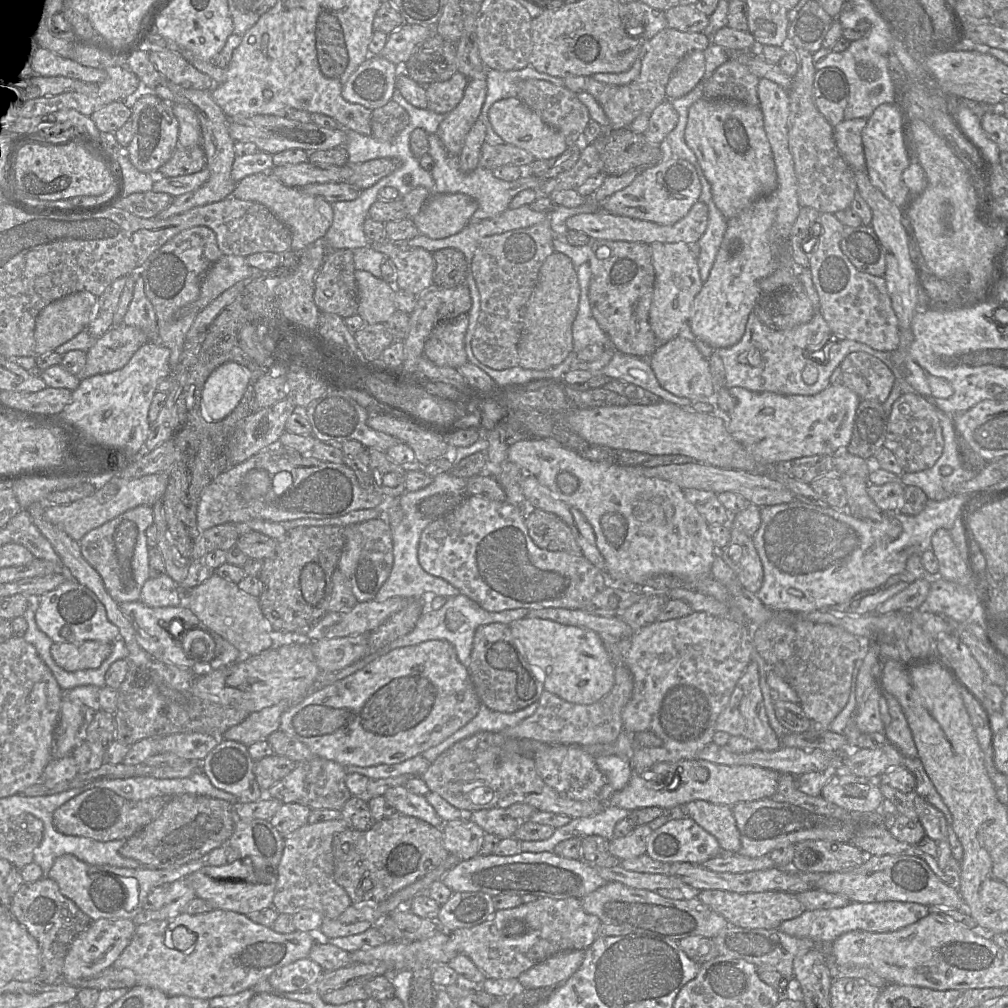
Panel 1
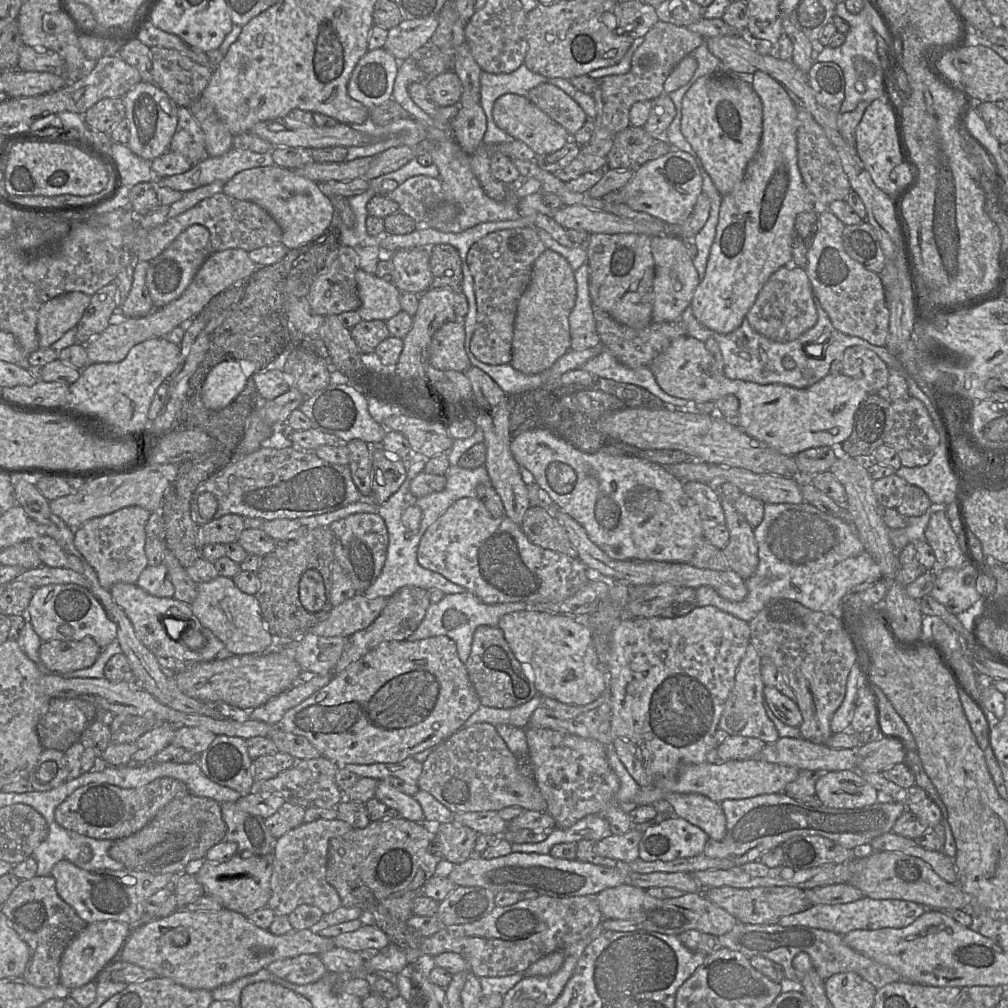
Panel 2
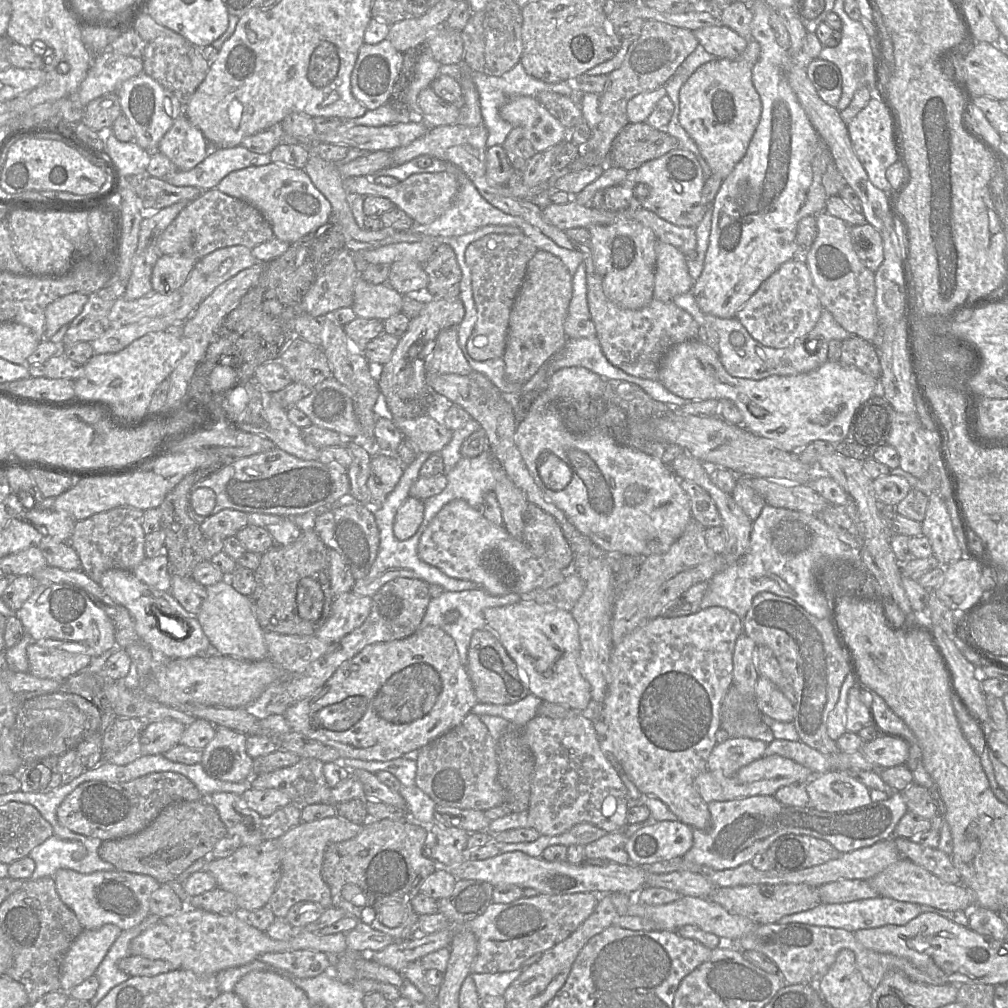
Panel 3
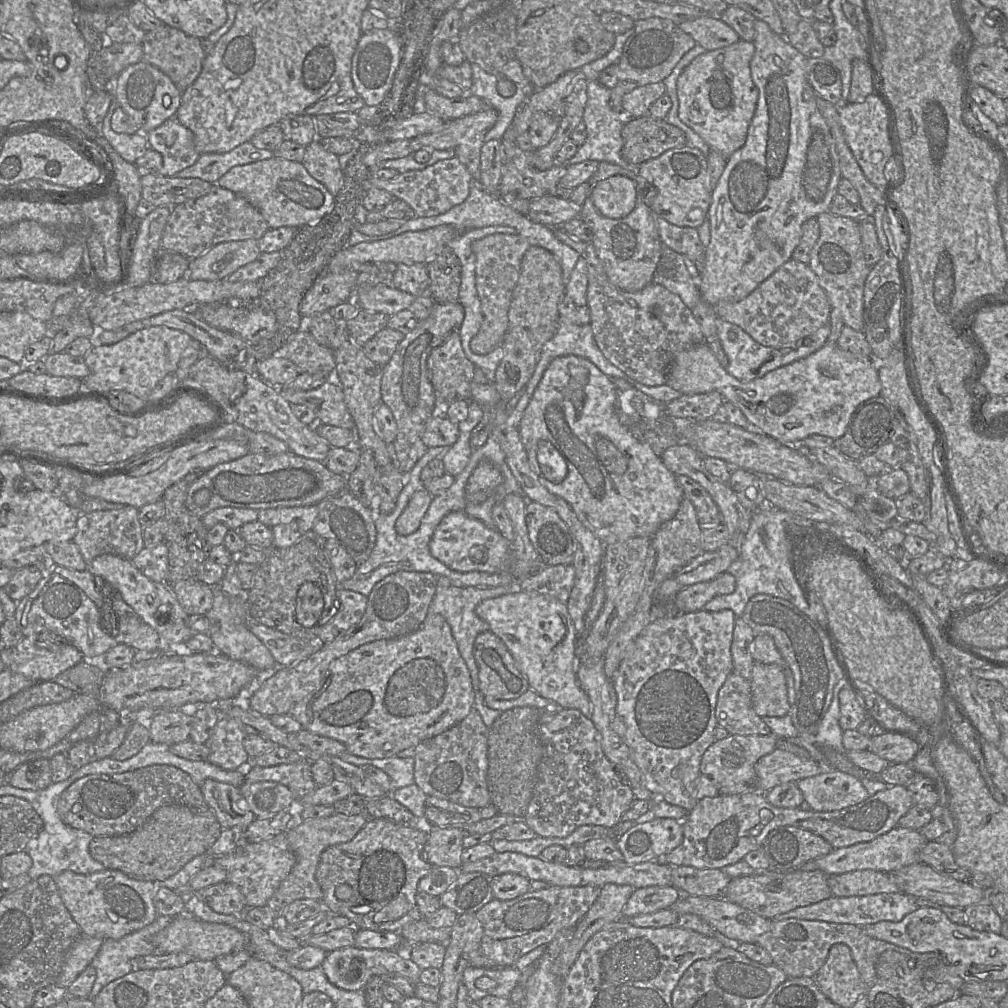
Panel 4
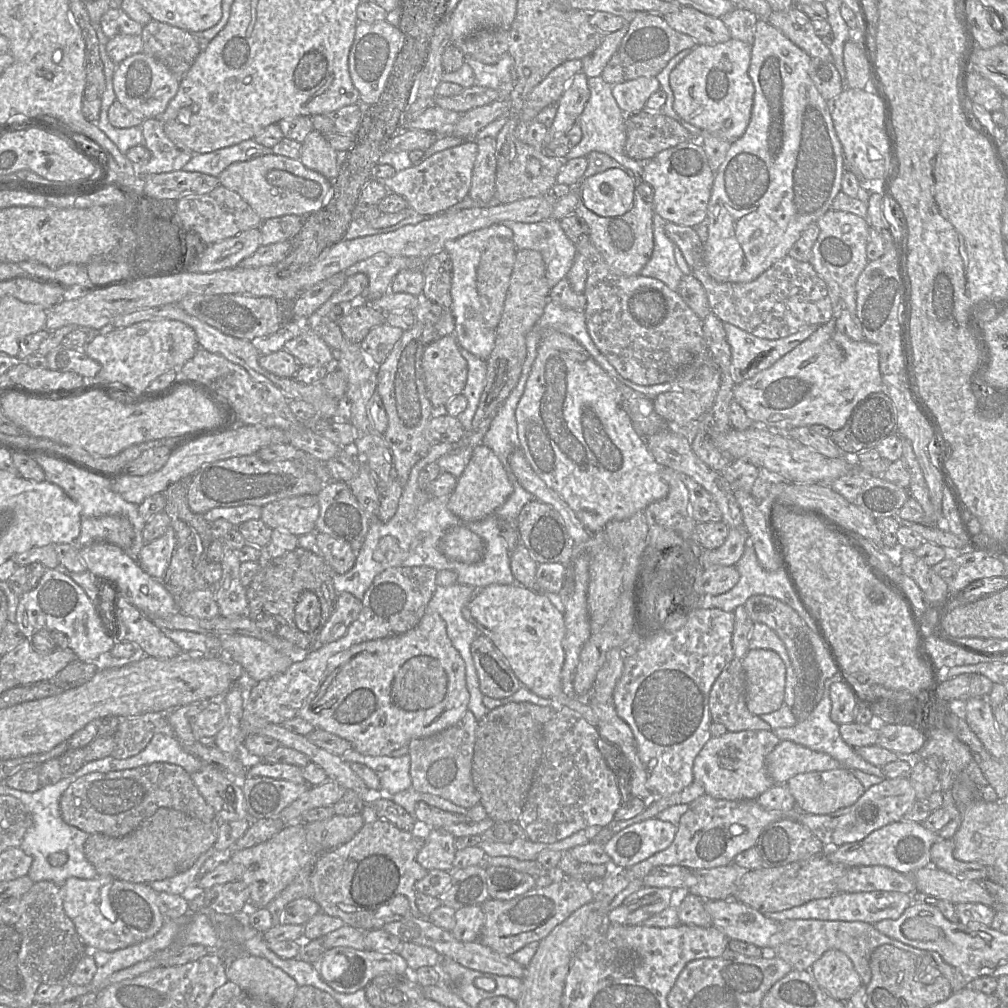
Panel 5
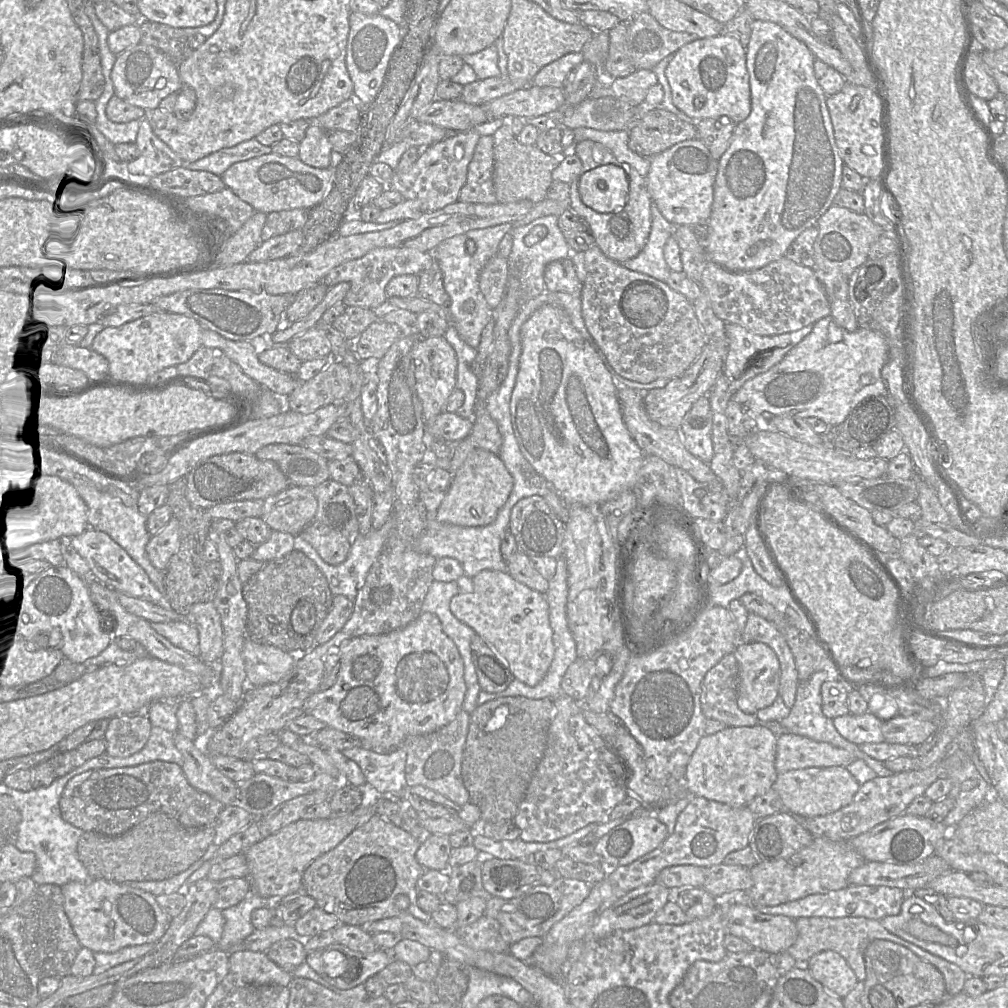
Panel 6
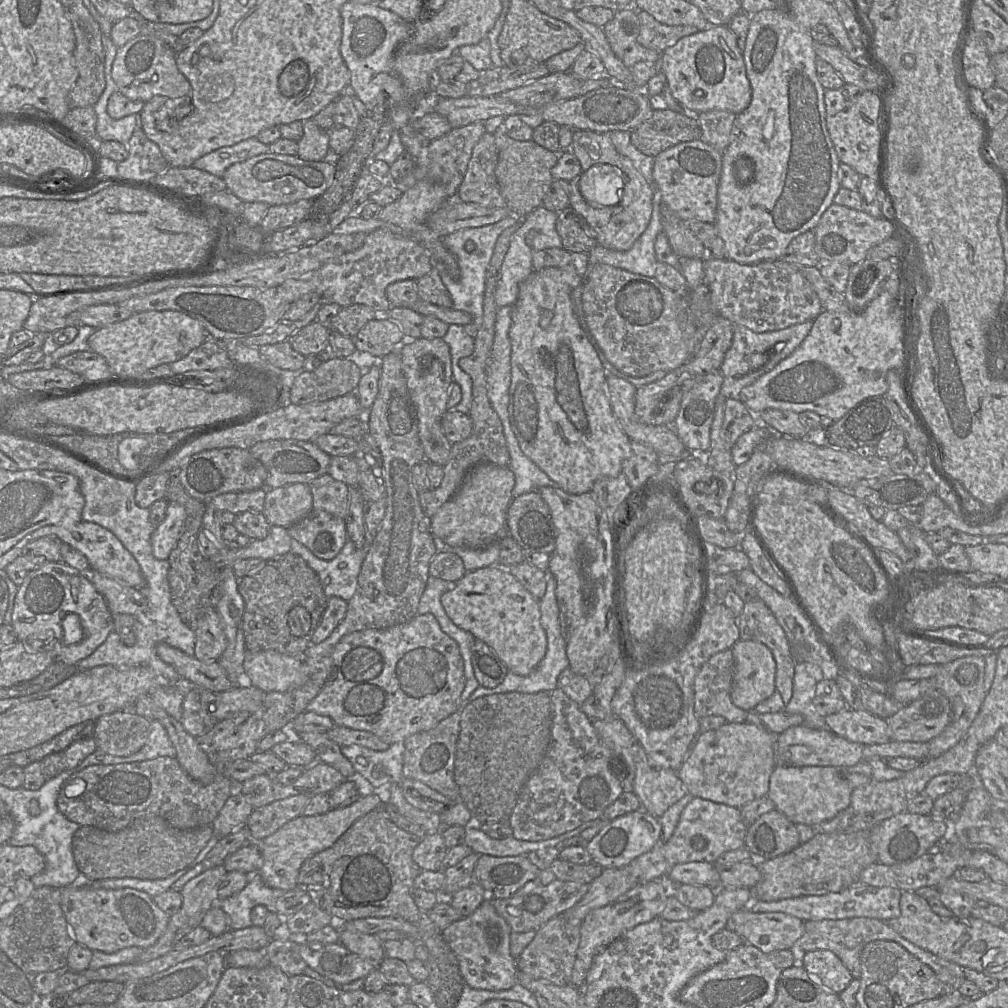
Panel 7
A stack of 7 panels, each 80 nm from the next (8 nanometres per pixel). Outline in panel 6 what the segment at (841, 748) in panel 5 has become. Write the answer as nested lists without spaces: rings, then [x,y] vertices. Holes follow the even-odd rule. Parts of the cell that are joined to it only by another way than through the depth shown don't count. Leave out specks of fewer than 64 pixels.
[[[829,663],[828,667],[812,674],[807,680],[799,681],[797,685],[796,699],[789,715],[780,721],[783,728],[793,734],[807,737],[818,742],[827,742],[836,747],[845,749],[855,755],[857,759],[863,760],[877,774],[878,777],[888,777],[893,773],[885,766],[884,762],[878,761],[865,754],[860,746],[843,738],[836,730],[833,719],[827,718],[822,712],[821,686],[825,681],[836,681],[844,678],[836,674],[835,670]]]

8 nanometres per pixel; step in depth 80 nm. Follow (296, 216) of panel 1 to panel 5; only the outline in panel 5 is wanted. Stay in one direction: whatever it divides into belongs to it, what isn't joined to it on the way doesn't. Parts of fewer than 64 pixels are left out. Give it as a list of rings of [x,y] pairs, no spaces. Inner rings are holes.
[[[269,154],[249,161],[235,162],[219,176],[219,185],[236,192],[262,220],[286,215],[307,216],[327,205],[333,194],[333,184],[316,171],[306,168],[299,159]]]

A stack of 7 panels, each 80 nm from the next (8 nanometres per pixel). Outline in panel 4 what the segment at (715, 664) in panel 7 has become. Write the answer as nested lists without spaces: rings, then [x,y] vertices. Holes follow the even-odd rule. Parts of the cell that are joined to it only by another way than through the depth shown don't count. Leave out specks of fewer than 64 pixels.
[[[732,672],[720,688],[715,708],[717,724],[731,735],[769,735],[770,728],[754,711],[750,681]]]

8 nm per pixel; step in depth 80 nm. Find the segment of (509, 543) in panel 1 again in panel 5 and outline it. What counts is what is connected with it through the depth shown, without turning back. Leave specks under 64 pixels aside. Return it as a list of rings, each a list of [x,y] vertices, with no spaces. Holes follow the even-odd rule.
[[[454,526],[441,538],[439,549],[450,560],[474,564],[483,559],[485,543],[467,527]]]

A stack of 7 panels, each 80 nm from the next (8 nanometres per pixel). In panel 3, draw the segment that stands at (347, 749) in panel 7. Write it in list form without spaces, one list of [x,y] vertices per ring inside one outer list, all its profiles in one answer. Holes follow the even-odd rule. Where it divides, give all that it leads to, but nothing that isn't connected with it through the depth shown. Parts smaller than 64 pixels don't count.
[[[403,757],[390,761],[365,761],[353,758],[339,758],[338,765],[344,768],[361,768],[371,773],[387,771],[393,774],[405,787],[416,785],[417,762]]]

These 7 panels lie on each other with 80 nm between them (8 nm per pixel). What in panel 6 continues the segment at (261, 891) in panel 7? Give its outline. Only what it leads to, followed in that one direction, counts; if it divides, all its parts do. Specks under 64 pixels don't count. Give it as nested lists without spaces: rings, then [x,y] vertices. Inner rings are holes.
[[[250,890],[240,903],[222,910],[225,925],[222,937],[216,944],[217,948],[228,954],[232,953],[234,947],[239,945],[255,930],[251,922],[253,910],[268,907],[272,902],[272,899],[261,897]]]

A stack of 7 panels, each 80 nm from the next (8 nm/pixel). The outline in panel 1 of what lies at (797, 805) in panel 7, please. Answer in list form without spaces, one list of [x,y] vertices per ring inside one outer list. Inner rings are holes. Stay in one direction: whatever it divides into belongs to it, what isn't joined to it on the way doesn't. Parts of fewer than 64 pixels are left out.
[[[845,771],[835,774],[825,784],[820,795],[844,810],[857,812],[881,810],[884,800],[876,780]]]

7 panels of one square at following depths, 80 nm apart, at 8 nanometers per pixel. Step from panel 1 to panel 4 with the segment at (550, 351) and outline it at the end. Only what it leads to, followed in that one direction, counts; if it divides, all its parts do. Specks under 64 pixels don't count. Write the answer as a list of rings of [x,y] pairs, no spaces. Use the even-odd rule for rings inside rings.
[[[530,246],[525,252],[519,279],[514,288],[508,312],[508,327],[503,342],[503,358],[496,371],[493,385],[506,402],[524,389],[539,360],[543,346],[553,338],[559,327],[559,304],[566,295],[562,269],[548,250]]]

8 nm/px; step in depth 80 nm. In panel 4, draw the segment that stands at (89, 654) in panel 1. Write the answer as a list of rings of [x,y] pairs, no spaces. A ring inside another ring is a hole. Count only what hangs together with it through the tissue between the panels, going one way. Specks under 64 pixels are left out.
[[[24,636],[13,649],[12,662],[6,669],[36,682],[52,681],[83,659],[83,654],[69,643],[57,644],[54,641],[32,643]]]

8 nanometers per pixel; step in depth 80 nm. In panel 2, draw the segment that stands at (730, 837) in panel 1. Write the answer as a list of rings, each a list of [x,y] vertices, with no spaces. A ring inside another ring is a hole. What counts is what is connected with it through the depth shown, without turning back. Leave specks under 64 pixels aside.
[[[668,793],[664,797],[674,816],[702,829],[710,839],[722,840],[726,835],[726,817],[720,803],[698,793]]]

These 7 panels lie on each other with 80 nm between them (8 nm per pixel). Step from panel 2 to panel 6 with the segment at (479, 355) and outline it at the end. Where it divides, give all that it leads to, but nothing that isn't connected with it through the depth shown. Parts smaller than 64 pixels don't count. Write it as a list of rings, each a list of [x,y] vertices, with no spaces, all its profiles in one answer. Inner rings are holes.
[[[492,257],[480,274],[480,289],[492,310],[502,301],[508,281],[508,259]]]

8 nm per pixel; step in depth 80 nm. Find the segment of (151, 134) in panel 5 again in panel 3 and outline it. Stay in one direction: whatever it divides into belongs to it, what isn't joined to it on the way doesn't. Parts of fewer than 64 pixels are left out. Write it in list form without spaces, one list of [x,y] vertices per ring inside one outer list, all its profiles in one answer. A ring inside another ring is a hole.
[[[183,107],[183,114],[175,120],[172,127],[163,136],[157,150],[171,160],[177,171],[189,171],[207,157],[210,152],[210,144],[202,132],[190,123],[184,114]]]

